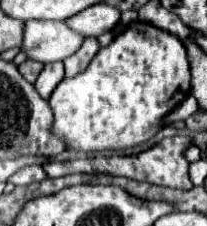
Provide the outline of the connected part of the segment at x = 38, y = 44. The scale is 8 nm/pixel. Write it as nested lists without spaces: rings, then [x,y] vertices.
[[[26,21],[20,49],[34,61],[52,63],[76,53],[82,41],[84,37],[60,21]]]

